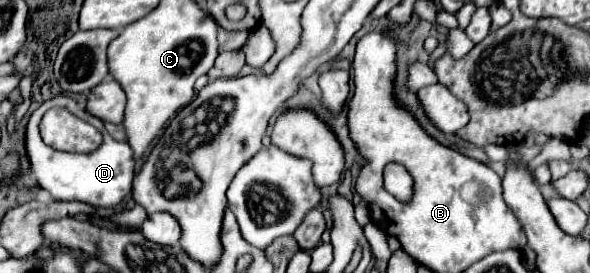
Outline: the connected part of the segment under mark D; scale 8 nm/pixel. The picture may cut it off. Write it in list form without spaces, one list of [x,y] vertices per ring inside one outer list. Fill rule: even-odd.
[[[56,95],[54,99],[48,99],[46,103],[42,103],[30,117],[28,127],[26,127],[26,149],[28,149],[28,157],[32,163],[32,173],[36,177],[36,181],[40,183],[42,189],[46,189],[56,201],[82,201],[88,205],[94,205],[96,209],[100,207],[116,207],[130,191],[132,191],[132,179],[134,179],[134,159],[132,159],[132,149],[128,143],[118,143],[114,141],[104,123],[86,113],[86,109],[82,109],[72,97],[66,95]],[[52,107],[64,107],[70,113],[74,113],[76,117],[84,119],[86,123],[94,125],[102,135],[104,141],[102,145],[92,151],[92,153],[66,153],[66,151],[54,151],[52,147],[46,147],[46,143],[40,137],[38,125],[44,117],[44,113]]]

